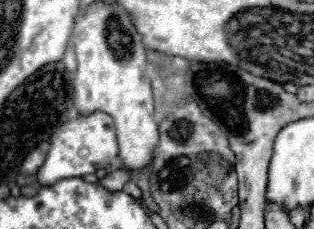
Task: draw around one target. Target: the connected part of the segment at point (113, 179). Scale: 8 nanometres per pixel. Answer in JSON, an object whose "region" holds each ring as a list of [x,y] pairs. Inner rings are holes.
{"region":[[[118,169],[118,171],[110,173],[110,175],[106,175],[104,179],[100,179],[100,185],[104,189],[108,189],[108,191],[122,191],[122,187],[124,187],[124,183],[128,179],[130,179],[130,173],[124,171],[124,169]]]}

